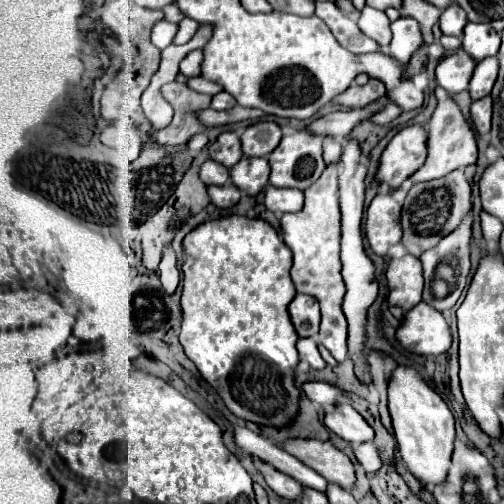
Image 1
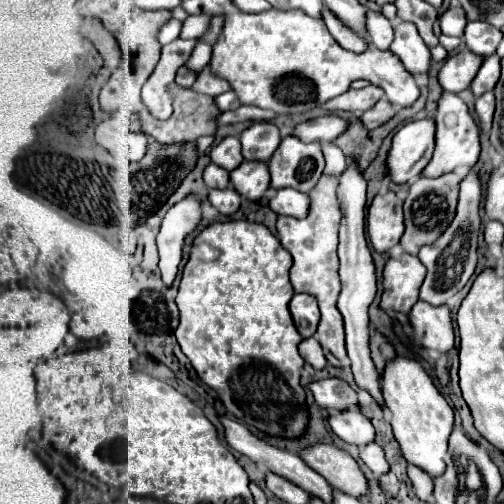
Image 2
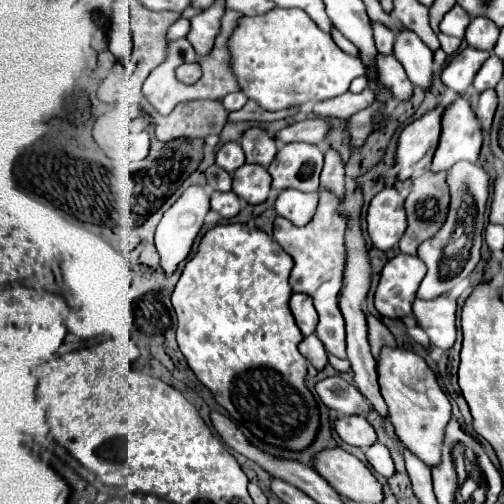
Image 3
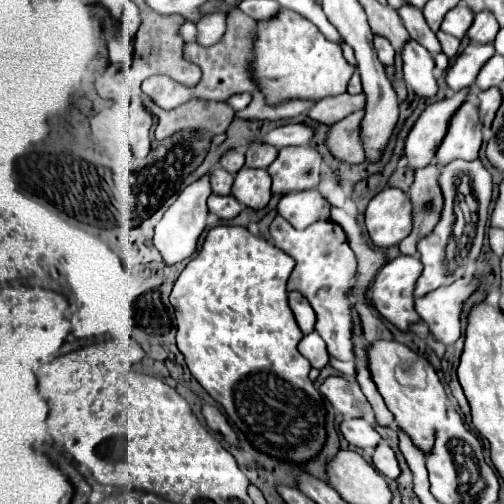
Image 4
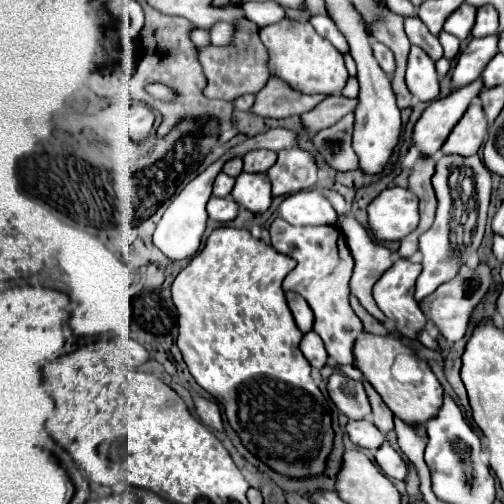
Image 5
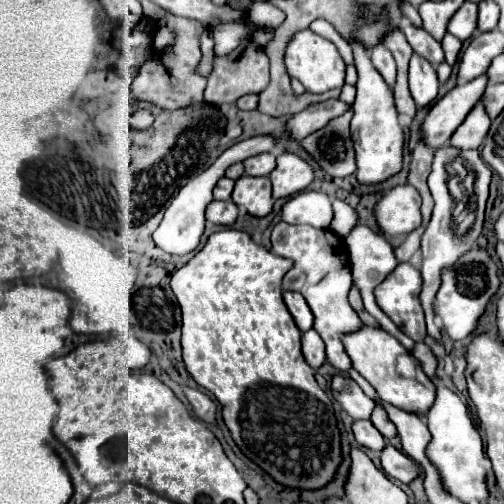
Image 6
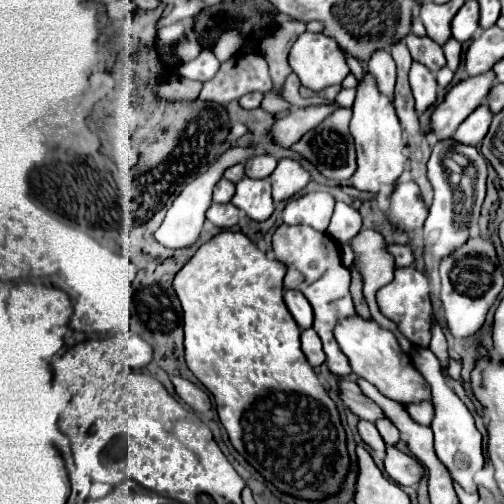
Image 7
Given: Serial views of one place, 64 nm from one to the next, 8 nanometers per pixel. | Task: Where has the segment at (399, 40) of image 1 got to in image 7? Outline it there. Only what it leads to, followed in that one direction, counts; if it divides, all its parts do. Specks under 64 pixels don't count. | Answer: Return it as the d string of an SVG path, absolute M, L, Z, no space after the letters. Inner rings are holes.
M412 64L410 70L410 88L416 100L416 112L424 114L434 102L436 102L436 92L438 92L438 84L436 84L436 76L432 72L428 72L428 68L424 68L422 64Z

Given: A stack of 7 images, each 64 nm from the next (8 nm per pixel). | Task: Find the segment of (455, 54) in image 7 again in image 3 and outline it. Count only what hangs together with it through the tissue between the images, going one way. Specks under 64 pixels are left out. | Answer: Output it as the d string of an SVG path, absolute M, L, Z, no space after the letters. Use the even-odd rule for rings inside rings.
M438 34L438 40L440 40L440 46L442 46L442 50L448 54L448 56L452 56L452 54L456 54L458 52L458 48L460 48L460 38L452 38L452 36L446 36L446 34Z

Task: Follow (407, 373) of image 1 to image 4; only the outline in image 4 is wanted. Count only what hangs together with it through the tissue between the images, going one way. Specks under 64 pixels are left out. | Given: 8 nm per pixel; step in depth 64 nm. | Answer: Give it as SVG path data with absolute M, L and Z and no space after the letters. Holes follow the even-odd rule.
M376 340L372 344L366 344L368 370L372 372L372 380L378 388L378 392L382 394L388 410L394 414L398 428L402 428L412 438L412 442L422 452L428 454L428 448L432 448L432 440L434 440L434 428L444 420L448 398L446 398L442 382L438 380L434 368L428 362L426 362L426 386L424 388L400 384L394 376L394 370L396 370L396 366L406 366L408 358L412 358L412 350L396 340Z

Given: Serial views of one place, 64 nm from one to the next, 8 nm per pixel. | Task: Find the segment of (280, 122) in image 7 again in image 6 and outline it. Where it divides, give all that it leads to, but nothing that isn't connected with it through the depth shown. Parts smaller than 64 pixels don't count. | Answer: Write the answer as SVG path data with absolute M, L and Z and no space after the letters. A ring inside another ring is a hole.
M326 100L326 102L318 102L318 104L310 104L308 108L304 108L302 112L294 114L288 122L286 122L286 130L288 136L292 140L302 140L304 136L324 128L324 124L328 124L332 118L340 116L344 110L348 110L350 106L344 104L342 100Z

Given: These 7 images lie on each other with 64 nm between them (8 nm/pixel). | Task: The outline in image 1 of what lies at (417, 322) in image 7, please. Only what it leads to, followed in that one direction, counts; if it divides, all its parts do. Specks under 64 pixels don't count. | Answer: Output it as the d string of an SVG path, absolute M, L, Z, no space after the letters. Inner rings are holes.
M406 254L400 260L390 260L386 280L390 282L388 306L400 306L408 312L422 300L422 264L416 256Z

